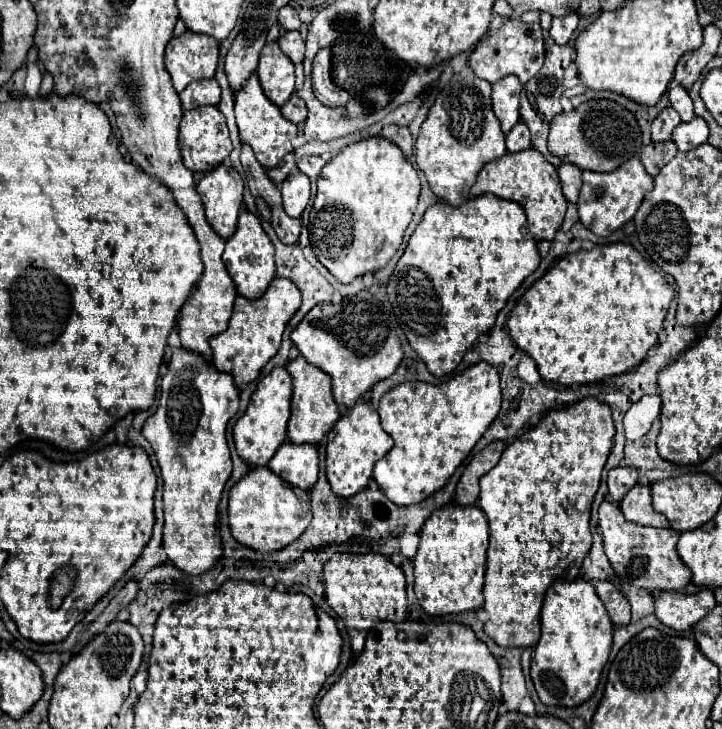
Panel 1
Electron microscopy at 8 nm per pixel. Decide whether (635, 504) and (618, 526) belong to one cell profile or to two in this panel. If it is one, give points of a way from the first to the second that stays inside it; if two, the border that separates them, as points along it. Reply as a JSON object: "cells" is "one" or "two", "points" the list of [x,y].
{"cells":"two","points":[[619,503],[625,518],[632,523],[636,523],[636,525],[670,528]]}

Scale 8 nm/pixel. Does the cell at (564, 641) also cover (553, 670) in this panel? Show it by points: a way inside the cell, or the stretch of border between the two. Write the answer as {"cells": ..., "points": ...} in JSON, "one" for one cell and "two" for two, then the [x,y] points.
{"cells":"one","points":[[558,655]]}

